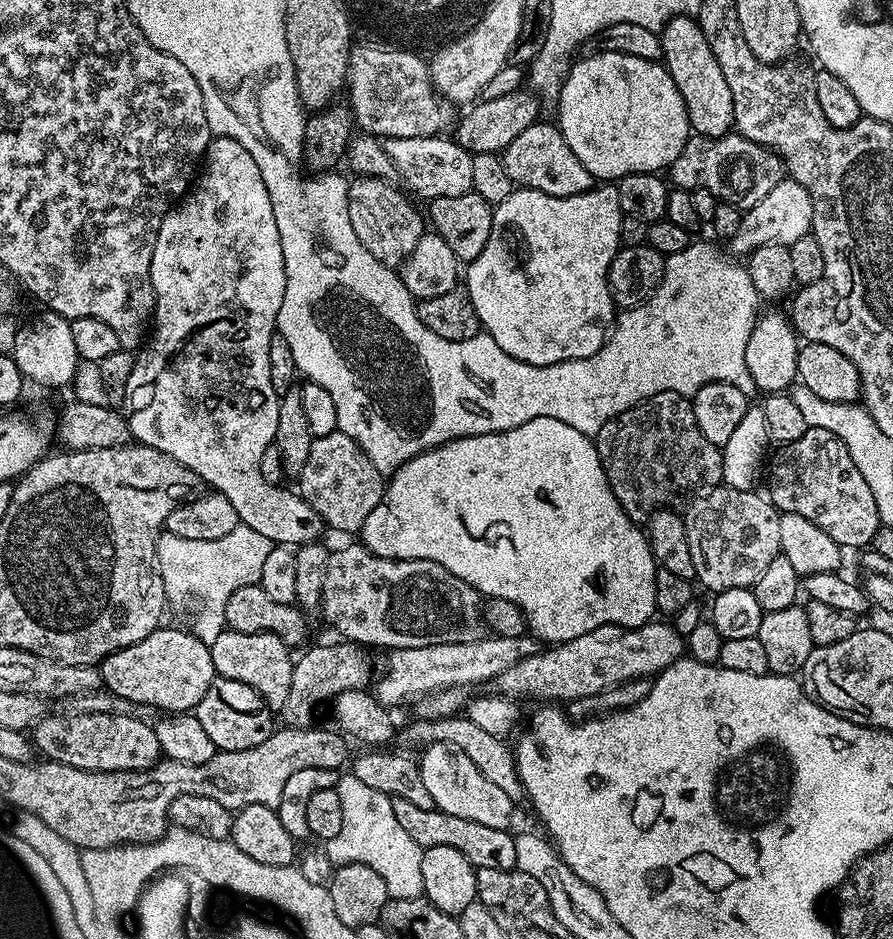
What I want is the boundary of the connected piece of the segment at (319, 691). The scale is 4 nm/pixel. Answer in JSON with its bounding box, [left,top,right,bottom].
[283,642,368,728]

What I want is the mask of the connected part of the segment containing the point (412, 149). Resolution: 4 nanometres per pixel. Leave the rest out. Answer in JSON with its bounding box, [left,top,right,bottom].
[383,135,474,202]

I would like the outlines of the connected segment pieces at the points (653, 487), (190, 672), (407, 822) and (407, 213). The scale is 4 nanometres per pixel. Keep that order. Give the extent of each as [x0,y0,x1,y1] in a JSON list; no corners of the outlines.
[[594,392,722,522],[99,626,216,714],[392,796,516,870],[348,176,426,269]]

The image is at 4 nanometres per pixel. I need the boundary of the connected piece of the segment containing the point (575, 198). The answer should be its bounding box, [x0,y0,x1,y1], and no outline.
[466,184,623,364]

